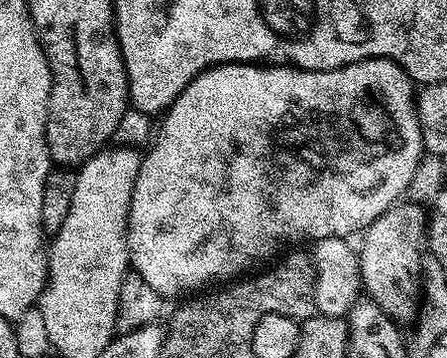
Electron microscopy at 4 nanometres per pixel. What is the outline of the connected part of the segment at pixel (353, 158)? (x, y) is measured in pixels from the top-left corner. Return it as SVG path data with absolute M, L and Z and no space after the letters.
M365 58L331 70L296 70L293 66L225 62L222 66L213 66L211 70L205 70L203 74L195 76L188 84L188 88L184 88L184 92L176 96L170 109L161 115L160 122L162 127L159 130L157 127L149 143L150 151L145 151L141 155L135 187L132 188L126 238L129 265L133 273L142 277L149 288L154 289L166 300L178 297L181 299L191 292L201 291L205 287L202 286L205 282L214 282L217 278L234 280L253 271L255 269L253 266L257 262L275 257L273 254L278 242L302 242L305 238L349 239L350 234L357 235L405 195L402 193L417 176L418 165L421 164L422 158L424 159L415 83L410 81L404 68L400 68L387 58Z

